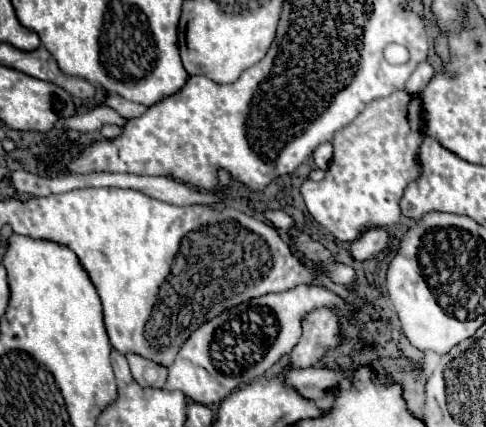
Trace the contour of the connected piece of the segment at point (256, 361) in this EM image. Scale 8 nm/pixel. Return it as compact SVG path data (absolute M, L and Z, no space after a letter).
M299 285L283 293L267 293L239 307L231 307L215 319L199 325L187 343L179 349L175 363L169 367L167 391L183 391L197 403L215 405L237 387L265 375L283 355L287 355L301 337L301 319L315 307L335 307L347 313L357 313L359 307L345 303L327 287Z

